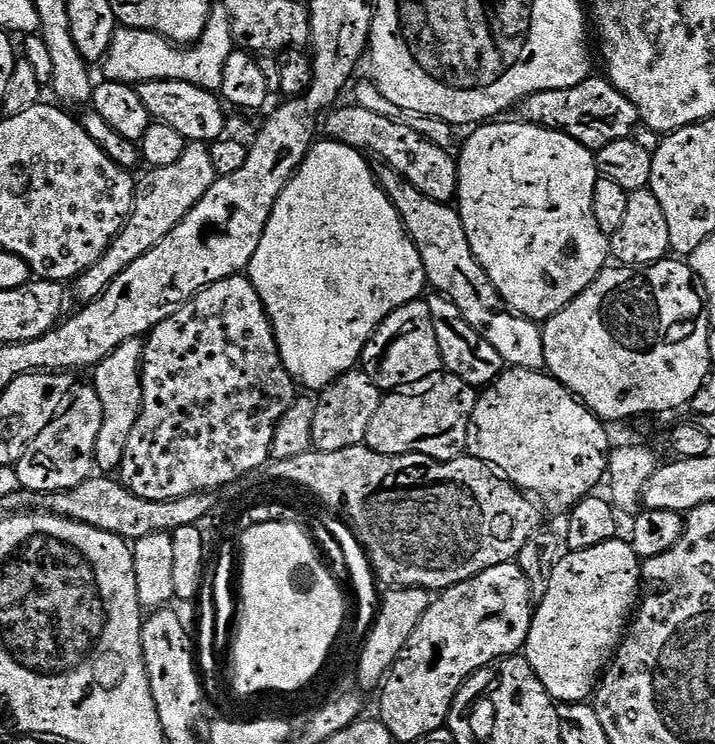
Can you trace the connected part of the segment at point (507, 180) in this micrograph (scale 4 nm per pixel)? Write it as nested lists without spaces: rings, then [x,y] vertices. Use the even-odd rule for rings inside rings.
[[[485,122],[473,127],[469,131],[472,133],[469,134],[468,141],[461,146],[460,152],[458,151],[456,161],[458,166],[458,190],[456,191],[458,211],[462,218],[462,226],[466,230],[466,238],[470,242],[470,250],[474,250],[474,258],[478,258],[478,262],[482,266],[482,270],[486,270],[490,282],[494,282],[501,301],[519,316],[543,322],[549,320],[554,314],[558,314],[570,302],[574,302],[574,298],[578,298],[578,294],[582,294],[582,290],[586,290],[586,286],[590,286],[590,282],[594,282],[594,278],[598,278],[598,274],[610,264],[609,237],[604,236],[602,230],[598,230],[598,222],[594,218],[594,186],[598,179],[596,158],[593,149],[582,146],[577,140],[561,132],[540,128],[537,124],[500,123]]]

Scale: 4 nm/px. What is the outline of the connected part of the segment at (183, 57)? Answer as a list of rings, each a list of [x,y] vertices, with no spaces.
[[[216,6],[213,7],[206,30],[200,35],[200,39],[187,46],[177,46],[156,32],[117,27],[108,56],[102,61],[102,76],[104,80],[117,80],[133,86],[155,80],[177,80],[219,93],[222,86],[222,69],[226,67],[226,58],[230,58],[232,51],[232,23],[223,6]]]

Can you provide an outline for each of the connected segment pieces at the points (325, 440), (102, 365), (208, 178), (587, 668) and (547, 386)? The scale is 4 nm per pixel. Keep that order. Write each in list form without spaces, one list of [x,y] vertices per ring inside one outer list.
[[[353,370],[339,376],[331,386],[315,397],[312,448],[317,452],[333,452],[364,444],[366,430],[370,430],[370,422],[381,399],[381,388],[364,371]]]
[[[131,340],[122,342],[118,350],[114,350],[105,360],[95,365],[94,387],[102,402],[102,430],[98,430],[98,442],[94,442],[94,458],[95,467],[101,473],[112,474],[119,469],[126,454],[126,442],[130,442],[130,430],[134,430],[140,417],[140,409],[144,406],[140,381],[143,358],[143,343],[140,340]]]
[[[189,143],[184,149],[182,158],[170,166],[161,168],[148,168],[144,177],[139,177],[136,186],[136,200],[132,203],[132,213],[128,216],[127,222],[122,226],[122,230],[110,242],[106,254],[94,262],[88,270],[76,277],[74,287],[76,287],[76,296],[80,299],[81,305],[89,304],[90,301],[98,299],[105,290],[130,266],[130,262],[138,262],[142,254],[154,250],[190,210],[210,190],[210,186],[218,179],[214,170],[214,162],[210,162],[210,150],[208,144]]]
[[[617,538],[602,542],[602,546],[590,546],[590,550],[561,555],[560,561],[554,566],[546,598],[535,605],[528,641],[522,649],[523,659],[528,661],[553,700],[560,704],[578,704],[587,701],[595,693],[598,677],[615,656],[633,619],[641,595],[640,588],[642,592],[642,561],[627,539]]]
[[[509,367],[477,395],[472,425],[468,427],[466,452],[491,464],[521,492],[535,494],[554,511],[564,514],[584,496],[593,495],[608,475],[610,443],[604,428],[607,428],[605,421],[599,420],[547,371],[532,372],[528,368]]]

